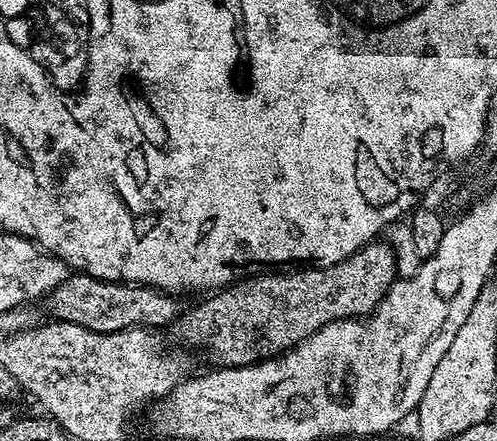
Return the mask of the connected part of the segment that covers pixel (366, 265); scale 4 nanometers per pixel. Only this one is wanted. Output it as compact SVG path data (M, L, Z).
M383 240L368 242L362 250L353 256L322 268L303 268L300 274L279 274L283 272L263 272L260 278L251 278L248 282L236 281L234 284L212 293L196 310L187 309L178 319L179 338L204 350L219 368L249 366L253 362L272 356L278 356L285 350L296 346L325 324L342 318L370 316L386 296L387 290L397 281L395 274L395 254L383 243Z

